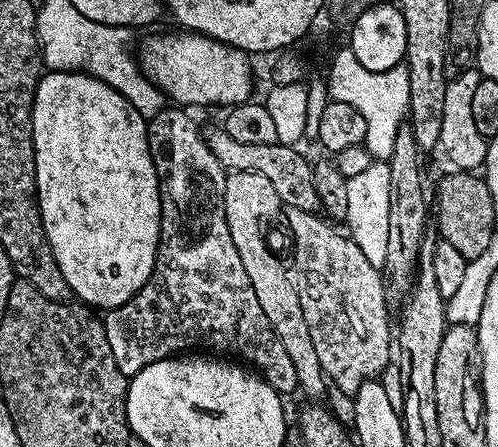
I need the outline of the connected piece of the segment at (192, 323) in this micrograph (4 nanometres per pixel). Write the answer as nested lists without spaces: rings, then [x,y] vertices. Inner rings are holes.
[[[164,108],[157,116],[149,119],[146,127],[146,135],[150,141],[150,155],[158,173],[162,192],[162,227],[158,233],[158,255],[154,261],[150,278],[146,283],[130,297],[126,305],[118,306],[114,310],[109,311],[104,318],[108,344],[112,348],[112,356],[116,356],[116,364],[120,368],[120,372],[127,376],[137,374],[138,371],[143,370],[148,364],[157,362],[159,358],[169,358],[177,355],[179,352],[193,351],[195,349],[194,338],[206,338],[206,334],[198,334],[198,330],[196,330],[198,328],[196,326],[196,298],[202,300],[202,296],[230,296],[230,288],[220,288],[220,286],[224,286],[224,284],[236,284],[236,282],[240,282],[244,278],[244,267],[240,262],[240,255],[236,252],[235,245],[232,244],[232,236],[229,235],[228,224],[225,220],[224,190],[228,171],[220,164],[220,160],[216,160],[216,156],[212,156],[212,148],[208,148],[208,144],[202,139],[200,126],[197,126],[186,114],[189,113],[182,108]]]

